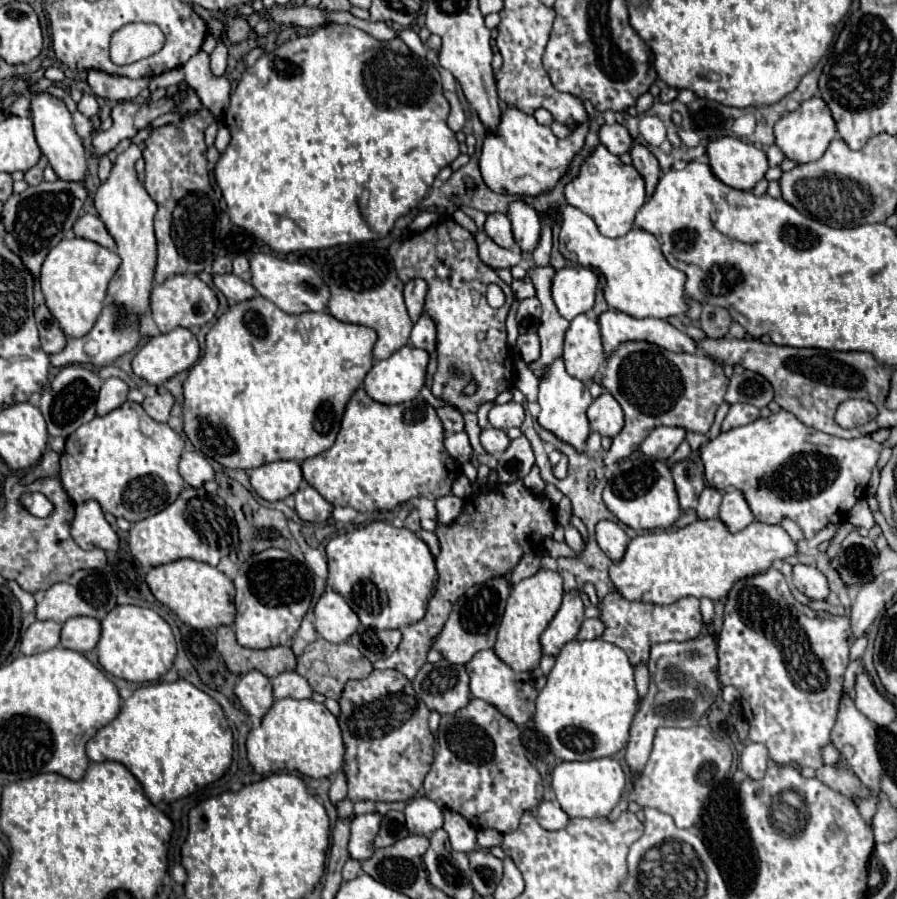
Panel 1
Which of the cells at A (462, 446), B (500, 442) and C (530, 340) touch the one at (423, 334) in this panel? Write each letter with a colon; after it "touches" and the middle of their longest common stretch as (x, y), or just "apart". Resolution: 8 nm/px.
A: apart
B: apart
C: apart

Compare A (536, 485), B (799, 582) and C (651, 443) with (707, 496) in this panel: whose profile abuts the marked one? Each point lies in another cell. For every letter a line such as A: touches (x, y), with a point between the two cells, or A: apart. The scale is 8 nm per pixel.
A: apart
B: apart
C: apart

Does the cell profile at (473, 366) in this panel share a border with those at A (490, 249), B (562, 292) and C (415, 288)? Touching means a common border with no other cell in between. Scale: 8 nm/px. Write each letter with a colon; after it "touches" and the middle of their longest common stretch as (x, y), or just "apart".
A: touches (481, 259)
B: apart
C: touches (426, 288)

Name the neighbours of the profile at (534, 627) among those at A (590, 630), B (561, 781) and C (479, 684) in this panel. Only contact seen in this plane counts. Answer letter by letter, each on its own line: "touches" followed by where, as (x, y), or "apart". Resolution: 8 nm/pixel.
A: apart
B: apart
C: touches (507, 664)

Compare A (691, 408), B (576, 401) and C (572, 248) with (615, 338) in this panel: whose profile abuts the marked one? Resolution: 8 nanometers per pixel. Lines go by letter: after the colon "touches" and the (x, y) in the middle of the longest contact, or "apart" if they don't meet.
A: touches (653, 344)
B: apart
C: touches (636, 316)

